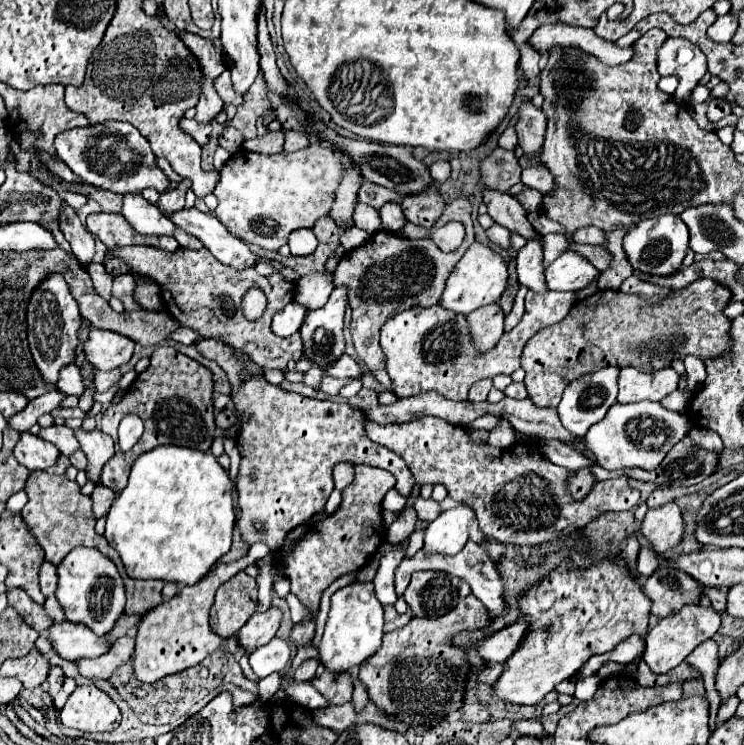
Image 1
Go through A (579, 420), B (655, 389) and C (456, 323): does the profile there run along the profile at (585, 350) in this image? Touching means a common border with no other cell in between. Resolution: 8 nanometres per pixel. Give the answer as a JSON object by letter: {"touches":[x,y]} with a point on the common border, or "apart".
{"A":{"touches":[597,370]},"B":{"touches":[643,370]},"C":{"touches":[538,332]}}

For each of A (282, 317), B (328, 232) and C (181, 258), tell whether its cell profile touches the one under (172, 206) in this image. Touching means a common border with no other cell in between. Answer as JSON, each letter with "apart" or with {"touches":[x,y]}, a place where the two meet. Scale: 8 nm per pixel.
{"A":"apart","B":"apart","C":"apart"}

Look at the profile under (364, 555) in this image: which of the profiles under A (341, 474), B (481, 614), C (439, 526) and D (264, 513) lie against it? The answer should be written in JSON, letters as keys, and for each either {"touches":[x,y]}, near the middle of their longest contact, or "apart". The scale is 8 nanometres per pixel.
{"A":{"touches":[351,480]},"B":"apart","C":"apart","D":{"touches":[378,468]}}

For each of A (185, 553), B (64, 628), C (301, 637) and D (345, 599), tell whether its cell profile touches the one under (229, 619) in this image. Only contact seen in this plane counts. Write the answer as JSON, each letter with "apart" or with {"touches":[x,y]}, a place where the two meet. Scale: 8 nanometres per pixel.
{"A":"apart","B":"apart","C":"apart","D":"apart"}

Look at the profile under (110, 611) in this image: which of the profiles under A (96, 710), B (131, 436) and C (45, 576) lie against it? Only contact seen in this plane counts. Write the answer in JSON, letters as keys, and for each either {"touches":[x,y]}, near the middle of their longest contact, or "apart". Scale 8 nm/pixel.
{"A":"apart","B":"apart","C":{"touches":[57,580]}}

